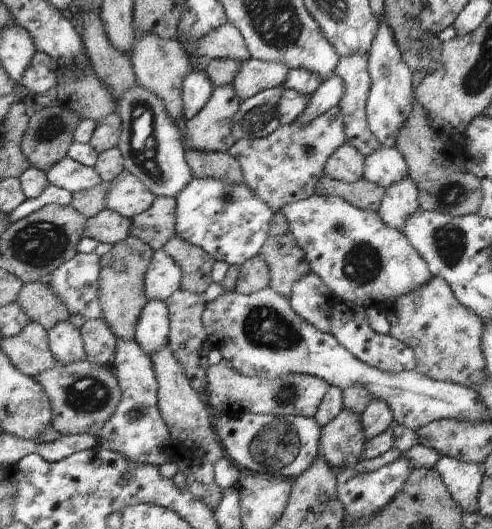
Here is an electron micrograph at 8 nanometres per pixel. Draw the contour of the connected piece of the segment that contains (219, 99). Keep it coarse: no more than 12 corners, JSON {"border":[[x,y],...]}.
{"border":[[231,84],[214,87],[185,121],[187,146],[226,153],[241,103]]}

